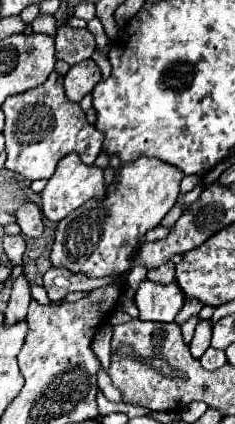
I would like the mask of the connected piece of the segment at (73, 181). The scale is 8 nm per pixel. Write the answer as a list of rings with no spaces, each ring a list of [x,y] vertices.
[[[76,152],[64,156],[58,162],[58,168],[54,172],[54,176],[48,180],[46,188],[42,190],[42,212],[48,220],[60,222],[62,218],[66,218],[72,210],[76,210],[78,206],[82,206],[86,200],[90,198],[102,198],[106,194],[106,186],[104,186],[104,170],[98,166],[88,166],[80,160],[80,156]]]

